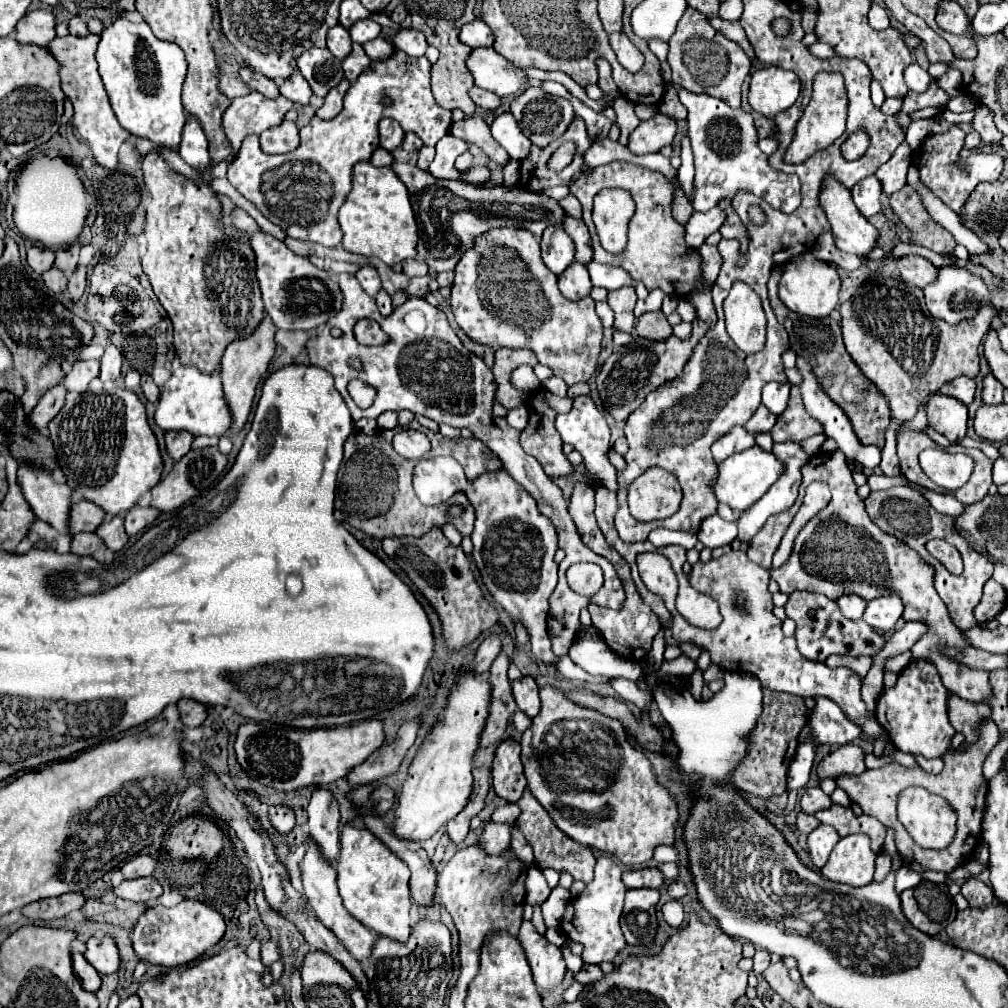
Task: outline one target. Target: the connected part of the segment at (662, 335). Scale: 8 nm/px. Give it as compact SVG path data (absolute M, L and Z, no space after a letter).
M659 310L659 312L647 312L639 318L637 326L635 326L635 332L641 336L641 338L647 338L647 340L653 340L653 342L659 342L659 340L665 340L673 334L673 328L671 324L667 322L665 314Z

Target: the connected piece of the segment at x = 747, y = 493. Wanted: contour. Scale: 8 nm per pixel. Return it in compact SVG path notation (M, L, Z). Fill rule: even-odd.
M755 444L749 450L743 450L741 454L733 454L731 458L727 458L725 462L719 464L715 496L719 502L729 504L739 514L739 512L747 510L749 506L753 506L769 490L769 486L773 482L777 482L777 478L783 472L785 472L785 464L781 460L777 460L777 456L773 452L765 452Z

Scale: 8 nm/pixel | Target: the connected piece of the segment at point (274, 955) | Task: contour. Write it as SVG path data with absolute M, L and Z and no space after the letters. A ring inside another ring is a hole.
M269 940L269 942L265 942L265 944L261 946L261 960L263 960L265 964L273 964L273 962L279 960L279 958L281 958L281 950L279 950L279 944L277 944L277 942Z

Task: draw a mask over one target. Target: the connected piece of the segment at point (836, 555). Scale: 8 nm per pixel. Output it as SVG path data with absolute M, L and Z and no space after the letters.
M835 450L811 456L807 462L807 472L803 472L803 478L823 480L829 484L833 492L829 506L831 522L817 522L817 518L821 518L819 510L805 524L805 528L801 528L801 532L795 538L789 562L771 572L771 578L779 584L781 592L791 594L793 590L807 590L825 594L831 600L837 600L841 594L857 594L869 602L895 590L905 604L903 618L925 620L931 626L929 632L911 648L913 658L923 658L937 664L943 684L949 688L949 692L957 694L959 698L971 702L987 702L993 696L993 688L989 684L989 672L971 670L939 654L939 644L955 648L965 648L969 644L963 640L959 628L951 622L947 606L935 594L933 568L925 564L905 542L897 540L891 534L885 534L871 522L871 518L865 512L863 500L857 496L857 484L853 482L845 454L841 454L841 450Z

